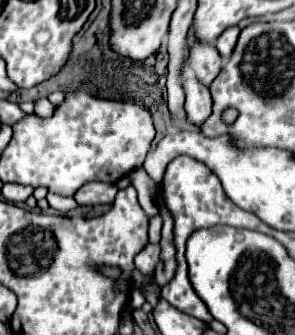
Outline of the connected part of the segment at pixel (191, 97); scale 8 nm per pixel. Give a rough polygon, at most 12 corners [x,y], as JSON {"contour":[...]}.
{"contour":[[195,78],[183,82],[185,114],[195,130],[211,114],[209,88]]}

